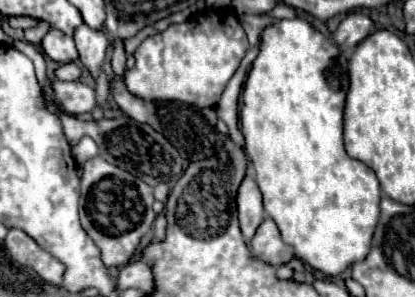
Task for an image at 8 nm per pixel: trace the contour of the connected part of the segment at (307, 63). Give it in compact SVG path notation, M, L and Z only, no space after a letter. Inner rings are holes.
M293 17L293 19L283 19L275 25L267 25L261 35L259 35L259 53L251 65L251 71L247 73L247 79L245 79L245 85L243 85L243 107L239 111L239 123L241 123L241 133L245 137L245 151L247 151L247 157L251 159L253 167L255 167L255 181L261 189L261 195L263 195L263 207L265 207L265 213L277 223L279 231L281 231L281 237L285 243L289 243L295 251L295 257L299 257L303 263L311 265L313 269L325 273L325 275L339 275L343 273L351 263L355 261L361 261L365 259L365 255L369 253L369 243L371 243L371 237L373 237L373 231L375 231L375 225L377 225L377 219L379 219L379 181L375 177L375 173L361 161L357 159L351 159L347 153L345 153L345 147L343 147L343 109L345 109L345 97L347 97L347 73L343 73L343 85L337 81L335 73L331 71L333 67L341 67L341 71L347 71L347 63L339 63L337 59L341 57L341 49L329 41L319 29L315 29L307 19L303 17Z

